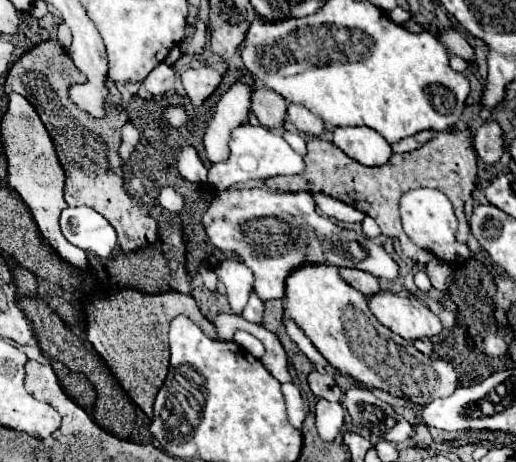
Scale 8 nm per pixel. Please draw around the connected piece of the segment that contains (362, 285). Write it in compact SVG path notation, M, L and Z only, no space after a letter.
M340 268L338 272L340 272L340 276L342 276L344 282L348 282L352 288L356 288L358 292L362 292L364 296L372 296L372 294L376 294L380 290L378 278L372 276L372 274L368 274L368 272L364 272L364 270Z

